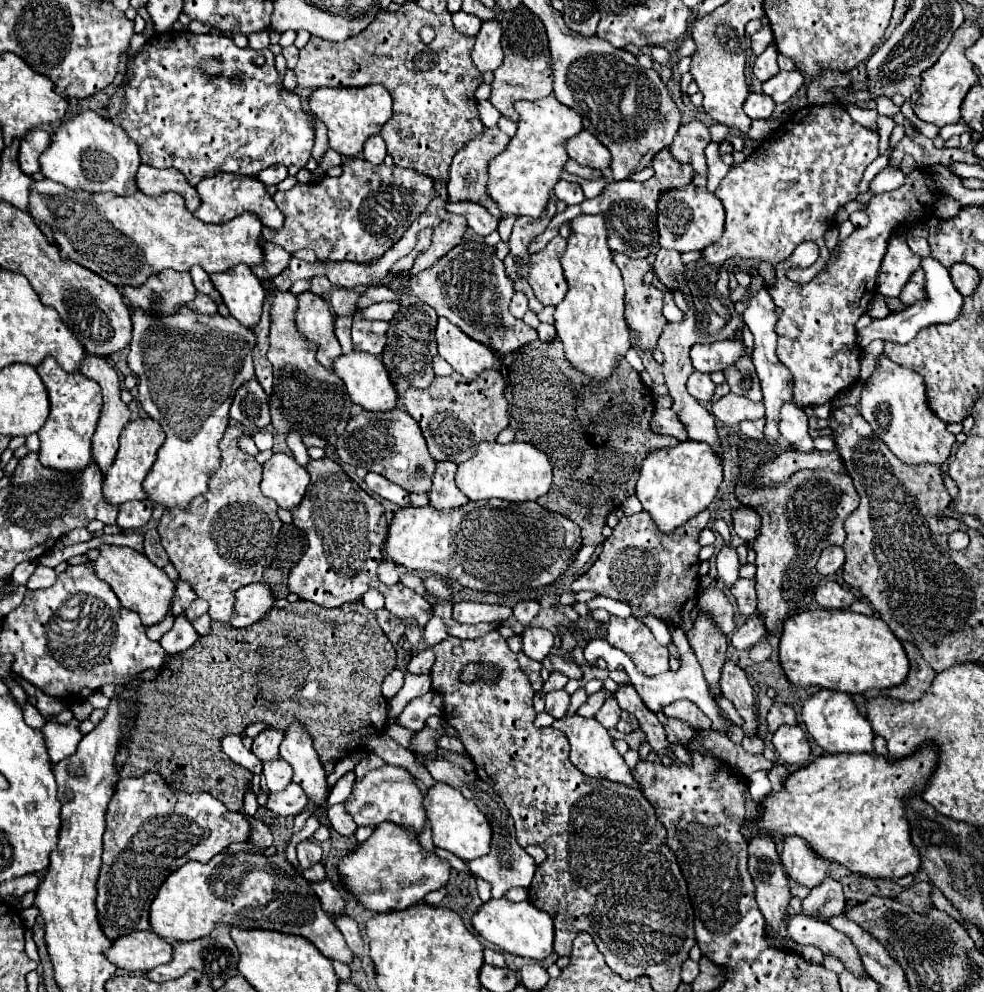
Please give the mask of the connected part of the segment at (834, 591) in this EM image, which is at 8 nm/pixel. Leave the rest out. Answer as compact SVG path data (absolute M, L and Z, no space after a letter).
M827 581L817 587L815 599L825 609L847 609L853 603L853 593L843 589L837 581Z

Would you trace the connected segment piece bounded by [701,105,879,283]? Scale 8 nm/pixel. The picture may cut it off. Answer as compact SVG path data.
M813 105L797 109L787 117L787 121L769 137L765 139L757 151L743 161L741 165L733 165L731 171L721 179L715 195L723 201L725 207L725 231L719 241L705 247L701 257L709 265L723 265L725 261L737 257L743 261L759 261L777 265L785 261L793 249L803 241L815 241L819 245L819 259L809 269L791 269L787 277L797 283L809 283L829 261L829 249L825 247L825 233L831 229L835 213L849 201L857 197L857 185L863 177L863 171L871 161L877 159L879 151L879 133L871 131L859 123L855 123L847 111L839 107L827 105Z

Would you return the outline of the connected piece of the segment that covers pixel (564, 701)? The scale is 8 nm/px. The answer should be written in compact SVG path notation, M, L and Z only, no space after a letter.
M565 689L549 691L547 701L545 701L545 711L551 713L555 719L561 719L561 717L565 717L569 703L571 703L571 695Z

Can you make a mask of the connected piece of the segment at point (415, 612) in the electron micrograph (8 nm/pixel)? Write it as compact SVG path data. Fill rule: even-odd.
M329 457L309 461L307 471L311 485L305 493L305 501L301 501L291 515L293 525L305 531L309 547L289 573L289 591L317 605L341 607L359 601L369 589L377 589L385 597L385 607L391 613L401 619L417 619L417 623L425 627L433 617L431 603L403 583L387 587L379 581L377 567L381 563L381 543L387 533L383 505L365 493L343 467Z

